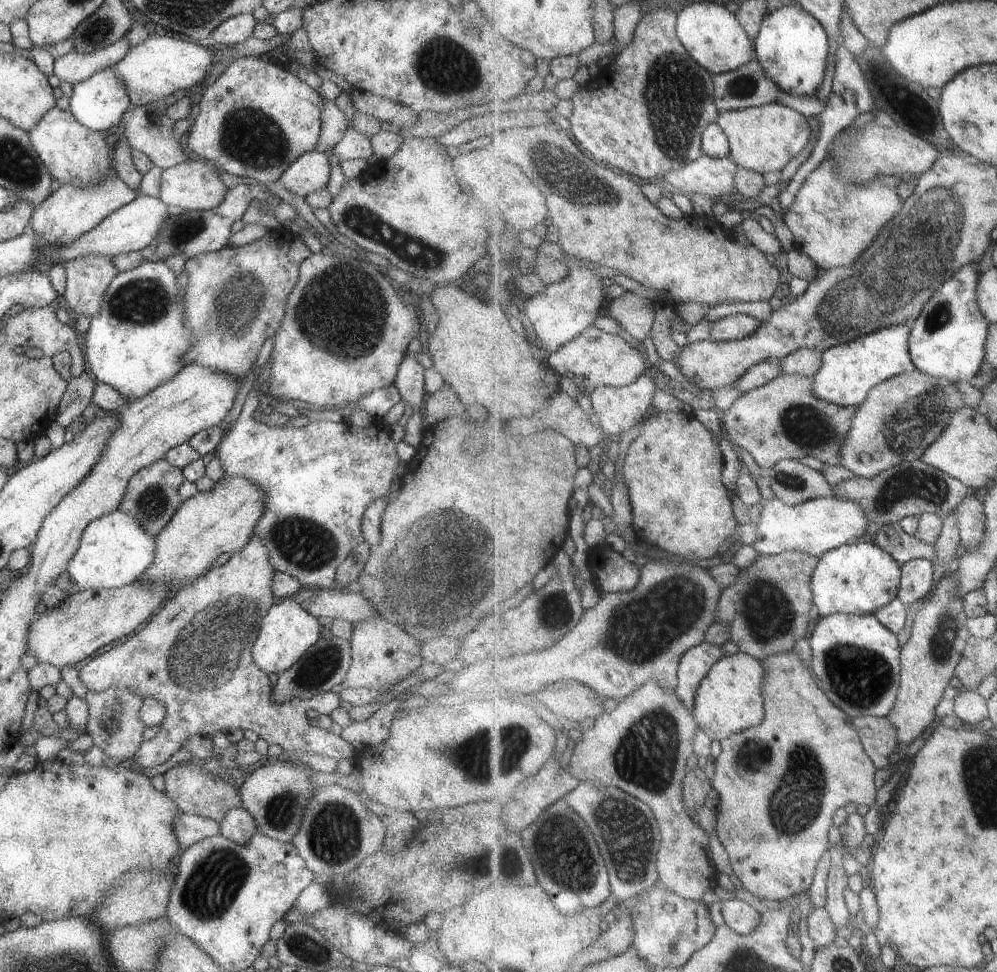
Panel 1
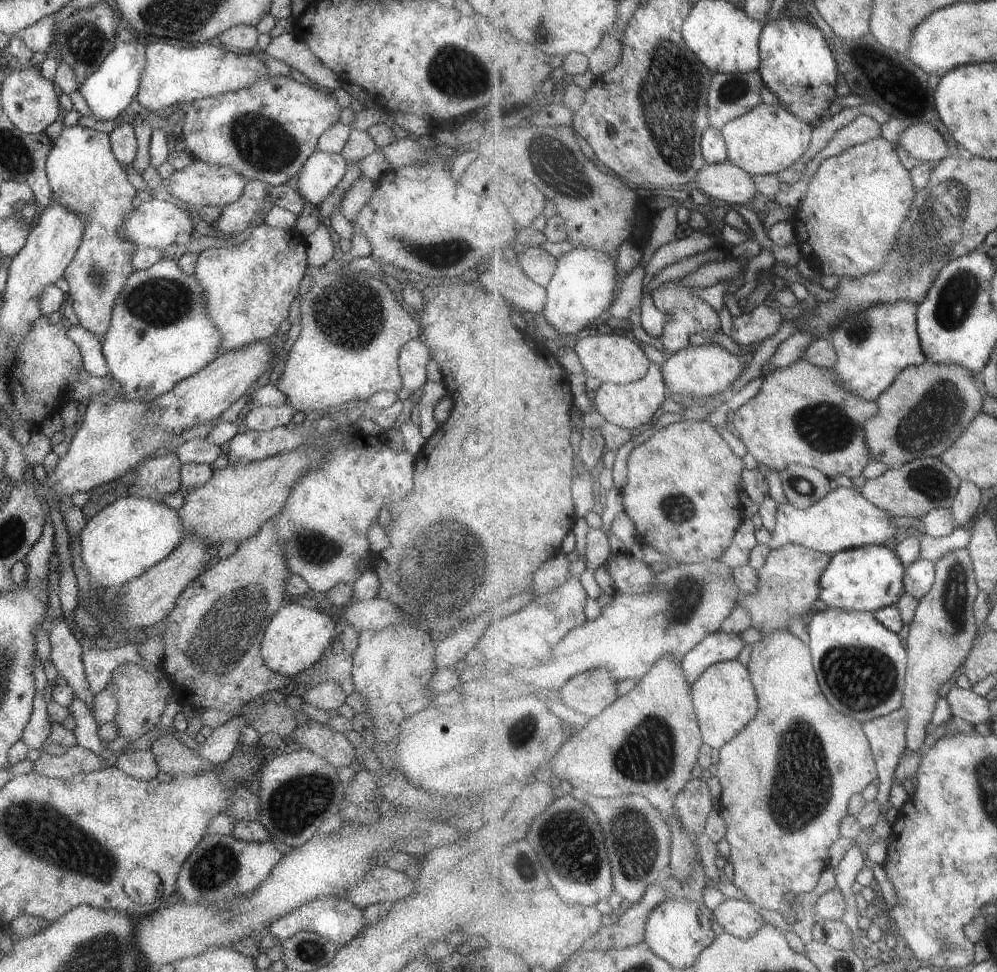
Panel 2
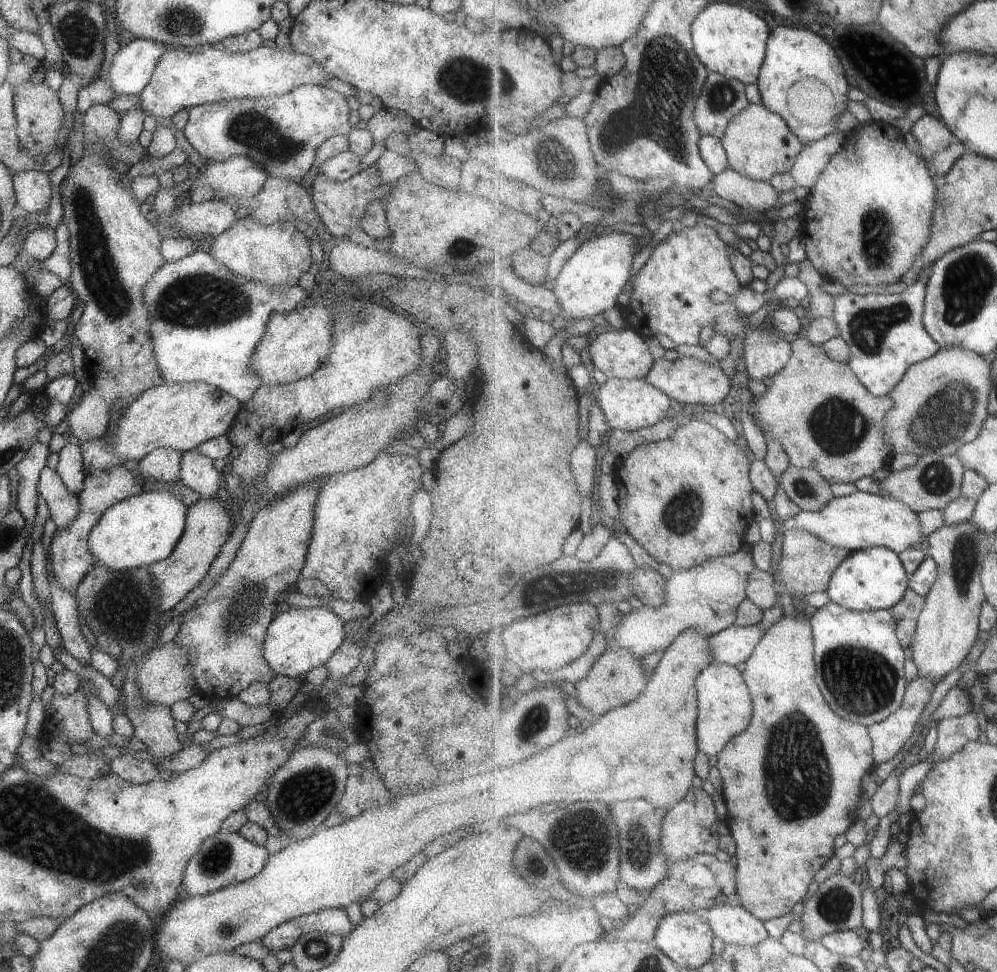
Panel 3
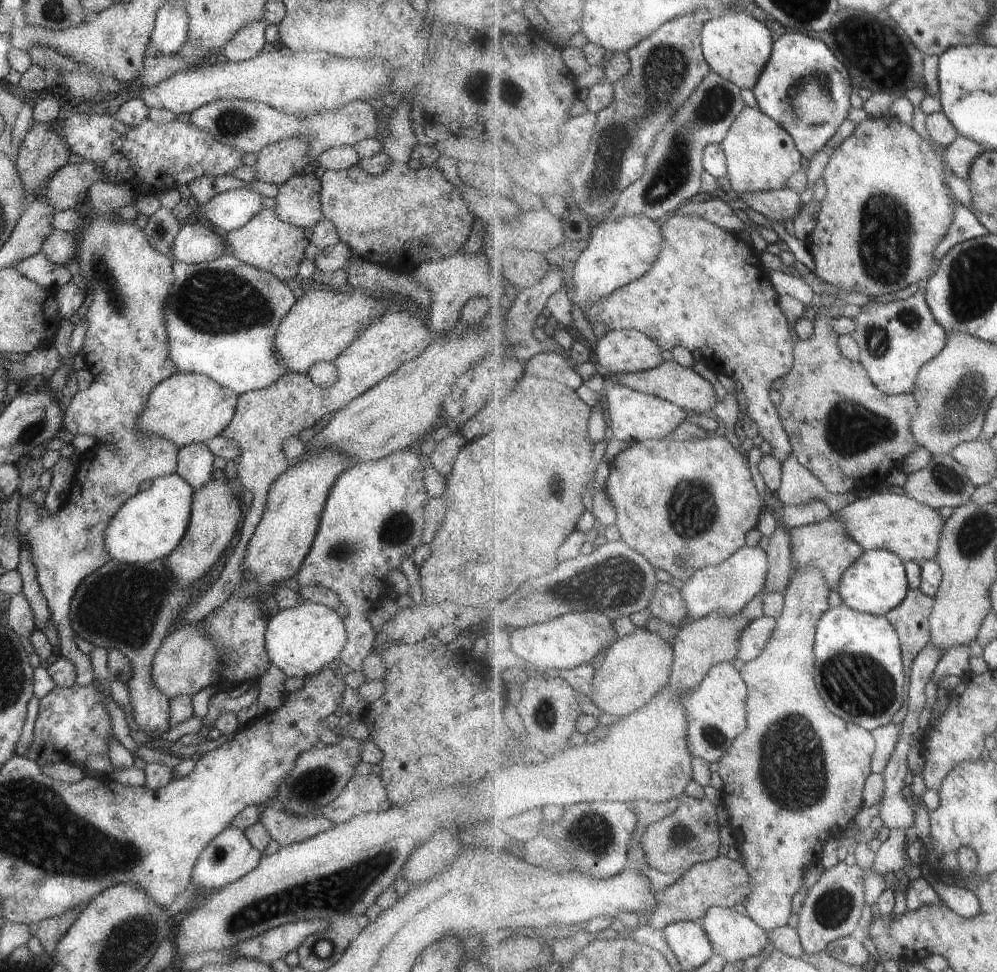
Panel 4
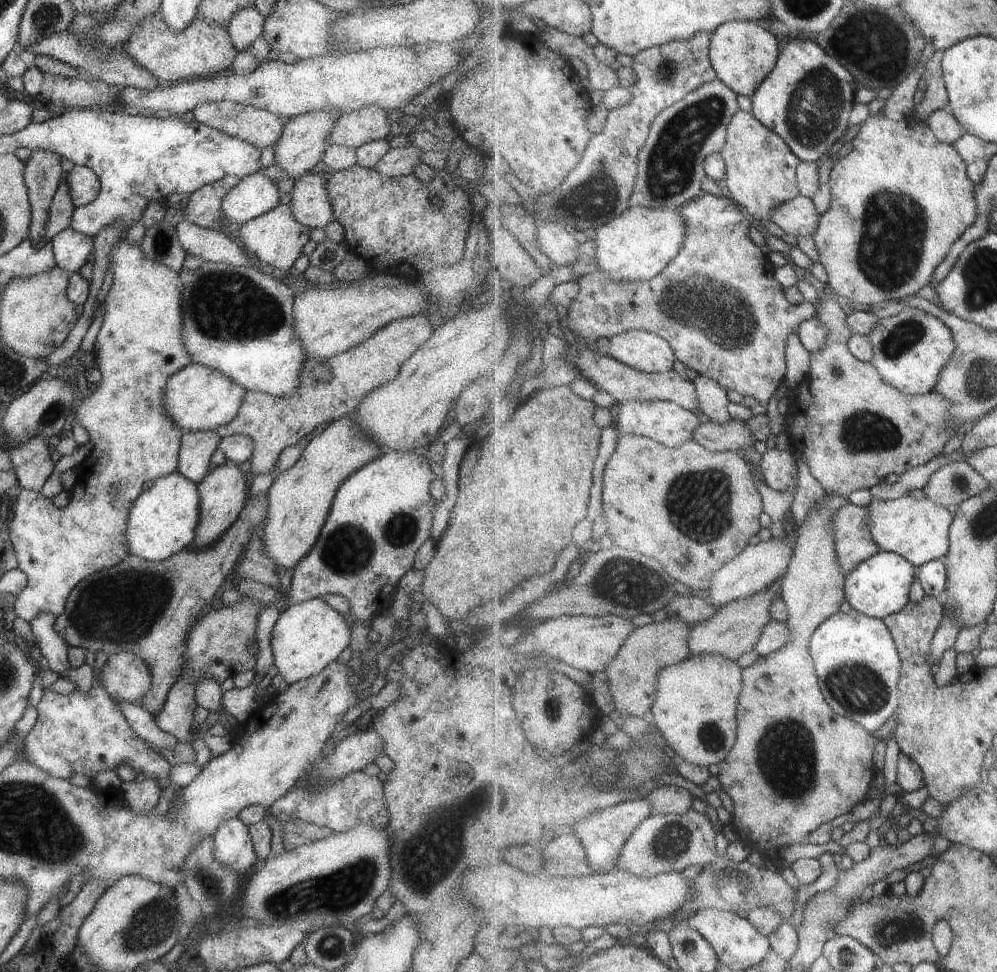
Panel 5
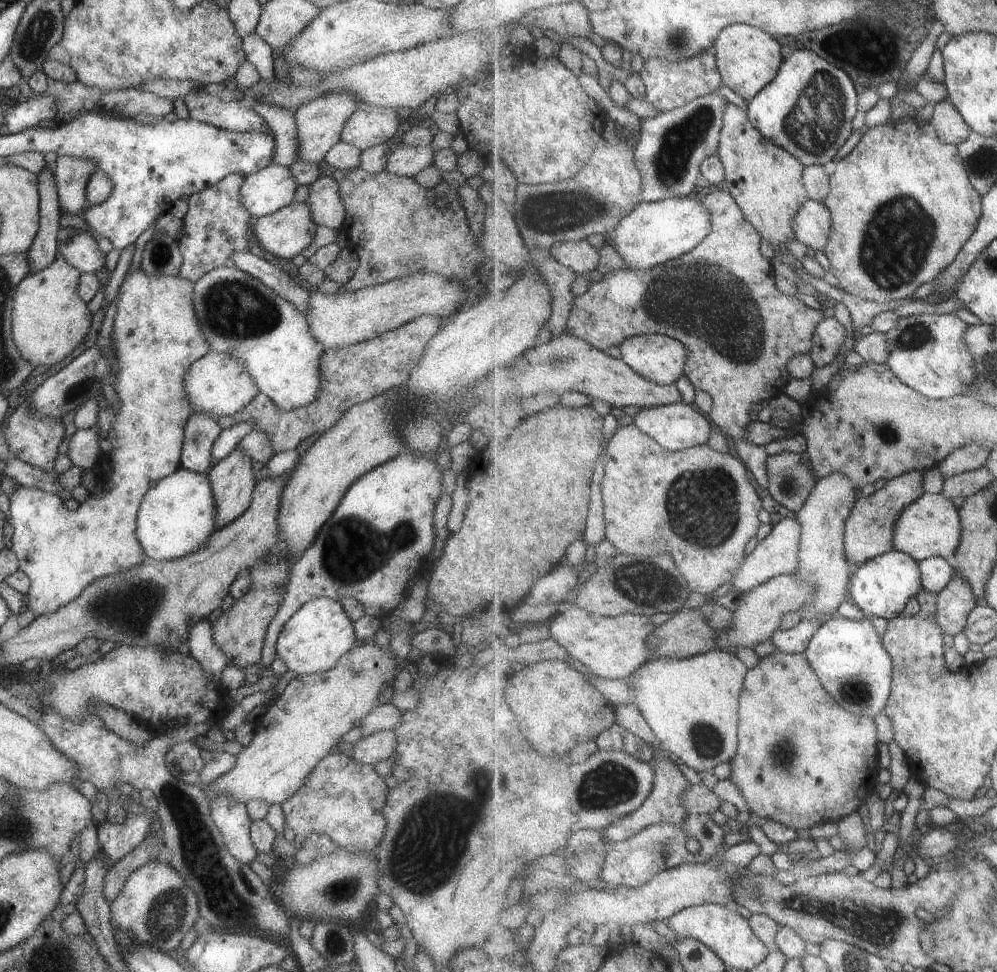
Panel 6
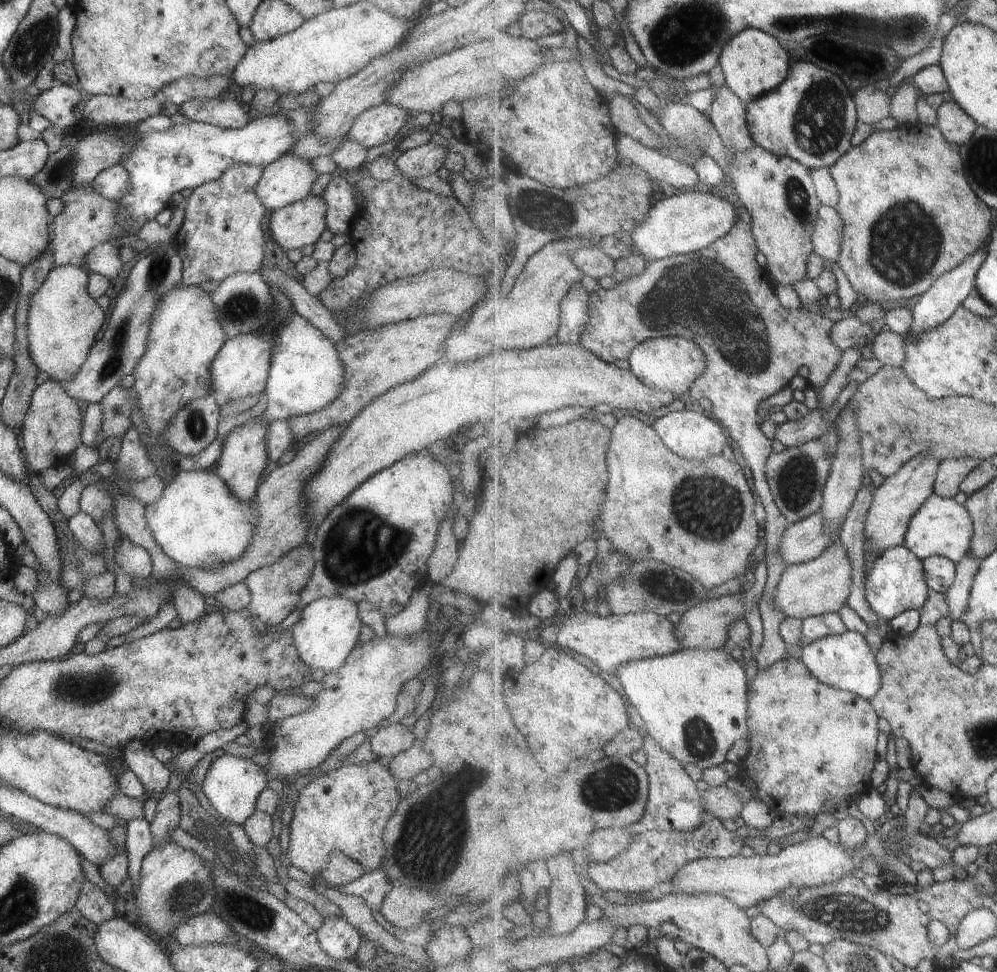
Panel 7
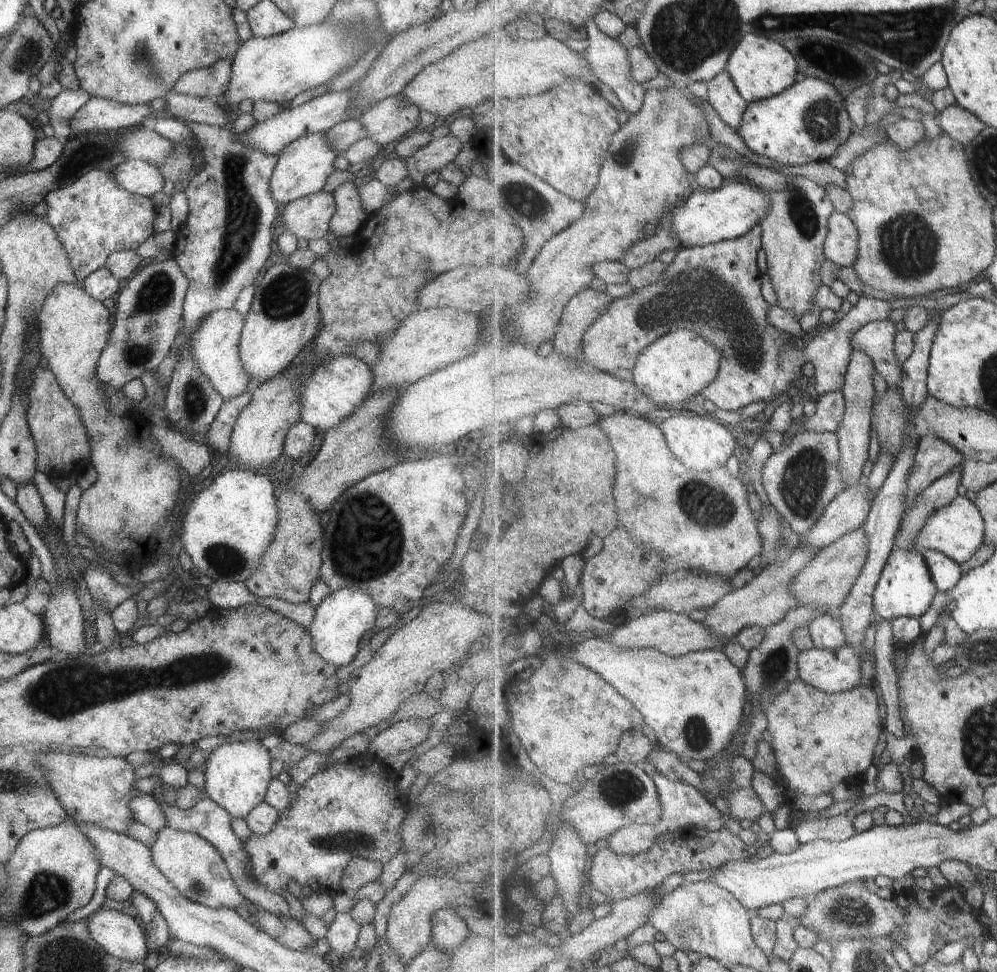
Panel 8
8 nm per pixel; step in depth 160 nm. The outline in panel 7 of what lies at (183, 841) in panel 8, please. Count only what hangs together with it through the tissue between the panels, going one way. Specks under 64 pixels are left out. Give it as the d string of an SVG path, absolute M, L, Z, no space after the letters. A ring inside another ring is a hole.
M167 841L167 844L155 846L142 857L139 884L137 888L132 888L131 893L133 904L139 913L138 925L165 938L173 934L173 928L210 909L213 900L210 864L204 862L195 852Z

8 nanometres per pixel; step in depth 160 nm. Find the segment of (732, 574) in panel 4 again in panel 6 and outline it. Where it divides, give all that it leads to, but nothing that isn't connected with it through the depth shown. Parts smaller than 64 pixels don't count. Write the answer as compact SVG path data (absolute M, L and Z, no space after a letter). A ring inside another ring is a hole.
M784 518L779 521L763 541L748 554L741 570L733 577L731 591L748 593L760 584L779 575L795 575L800 569L800 550L803 528L801 521L795 518Z

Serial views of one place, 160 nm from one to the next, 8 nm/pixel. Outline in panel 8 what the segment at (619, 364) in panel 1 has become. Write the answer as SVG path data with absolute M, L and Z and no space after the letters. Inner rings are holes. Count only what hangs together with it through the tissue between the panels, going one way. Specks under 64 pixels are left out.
M687 329L673 330L649 346L637 366L633 368L635 386L641 388L657 406L673 406L702 394L717 380L720 373L721 351L697 332Z

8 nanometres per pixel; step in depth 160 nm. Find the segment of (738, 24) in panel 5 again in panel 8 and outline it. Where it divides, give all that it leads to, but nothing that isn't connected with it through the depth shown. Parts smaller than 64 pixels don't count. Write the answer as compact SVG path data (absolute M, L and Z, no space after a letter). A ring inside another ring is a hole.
M747 33L733 51L726 68L733 77L737 90L744 95L748 103L760 102L792 88L799 82L799 68L792 51L787 50L782 43L765 38L755 33Z

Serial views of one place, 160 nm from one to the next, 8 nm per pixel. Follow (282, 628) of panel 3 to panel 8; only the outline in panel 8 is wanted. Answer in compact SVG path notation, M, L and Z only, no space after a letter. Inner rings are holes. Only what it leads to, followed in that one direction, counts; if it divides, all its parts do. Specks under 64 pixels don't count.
M341 588L331 591L324 600L315 607L312 622L307 628L311 636L313 652L327 664L339 668L354 660L367 633L374 632L375 612L378 606L371 598L357 588Z

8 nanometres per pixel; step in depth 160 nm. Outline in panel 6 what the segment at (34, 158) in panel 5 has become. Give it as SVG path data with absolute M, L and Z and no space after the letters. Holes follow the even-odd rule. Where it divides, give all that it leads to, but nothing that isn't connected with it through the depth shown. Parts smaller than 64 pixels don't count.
M46 168L40 170L36 175L38 188L38 229L34 236L33 242L26 250L28 258L29 273L34 273L45 268L53 259L57 257L59 252L59 244L56 241L57 231L60 229L59 225L59 201L56 193L56 183L53 178L53 172L49 173Z

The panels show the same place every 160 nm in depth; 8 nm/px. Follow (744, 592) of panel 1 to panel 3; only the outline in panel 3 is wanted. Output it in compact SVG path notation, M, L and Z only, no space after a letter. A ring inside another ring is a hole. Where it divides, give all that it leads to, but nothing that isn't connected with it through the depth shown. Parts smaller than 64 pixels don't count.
M786 530L783 533L781 560L776 564L775 570L772 570L777 594L798 594L800 598L808 598L817 592L826 594L835 570L851 554L845 548L827 544L807 530Z

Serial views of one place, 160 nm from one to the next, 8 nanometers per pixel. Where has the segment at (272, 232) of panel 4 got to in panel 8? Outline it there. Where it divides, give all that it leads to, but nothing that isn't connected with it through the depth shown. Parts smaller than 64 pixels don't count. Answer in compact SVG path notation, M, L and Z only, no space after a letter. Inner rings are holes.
M322 191L309 194L284 204L279 209L283 232L291 232L295 240L317 240L329 231L329 220L335 212L334 200Z

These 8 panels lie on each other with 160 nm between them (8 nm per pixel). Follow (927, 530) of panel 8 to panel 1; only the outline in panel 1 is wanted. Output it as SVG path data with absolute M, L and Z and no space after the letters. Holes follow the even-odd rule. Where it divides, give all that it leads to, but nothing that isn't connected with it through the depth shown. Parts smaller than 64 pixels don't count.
M835 495L809 500L791 507L775 498L761 504L753 548L759 555L777 555L786 551L805 552L821 559L835 548L859 542L867 536L869 519L857 502L841 500Z

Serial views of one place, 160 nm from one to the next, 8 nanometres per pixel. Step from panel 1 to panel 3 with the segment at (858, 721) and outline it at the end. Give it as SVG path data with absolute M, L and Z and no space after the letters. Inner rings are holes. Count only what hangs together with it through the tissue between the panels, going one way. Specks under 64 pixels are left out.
M915 678L908 683L904 702L896 714L891 714L884 722L873 724L868 728L874 743L875 761L893 760L901 748L909 742L915 732L925 708L931 702L937 684L929 678Z

